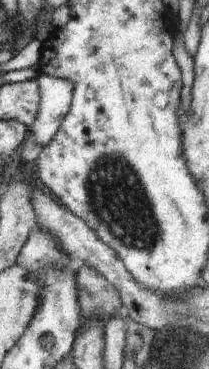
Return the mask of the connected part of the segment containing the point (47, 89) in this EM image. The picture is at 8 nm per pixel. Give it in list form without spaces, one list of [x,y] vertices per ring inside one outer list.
[[[43,73],[35,80],[39,86],[40,104],[29,133],[33,132],[35,141],[43,147],[55,137],[62,119],[69,113],[74,87],[68,79]]]

